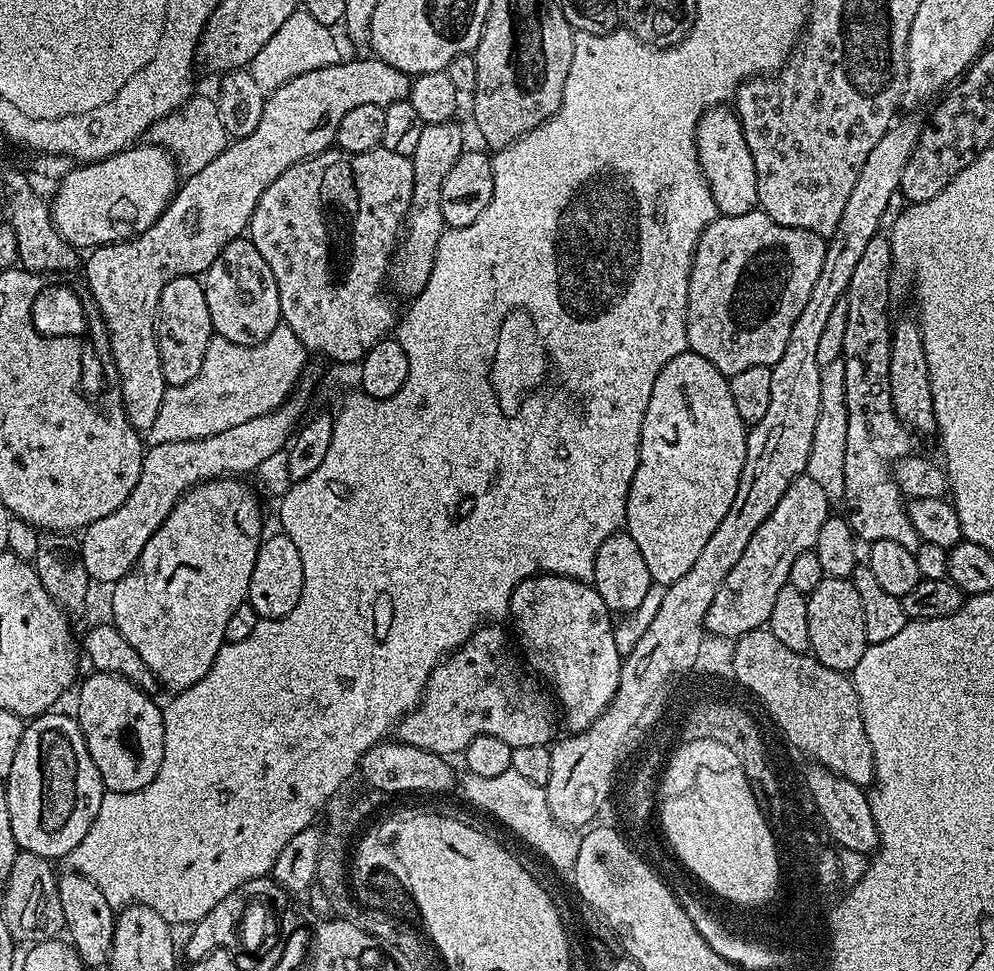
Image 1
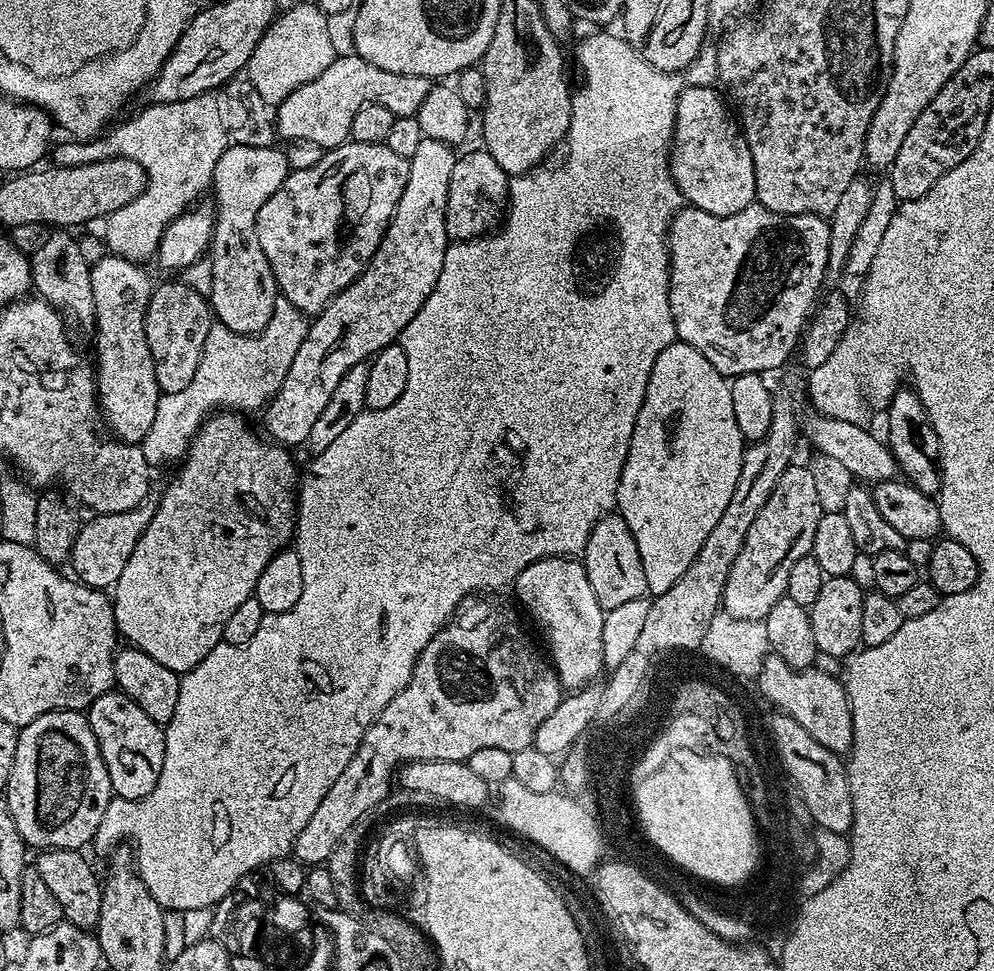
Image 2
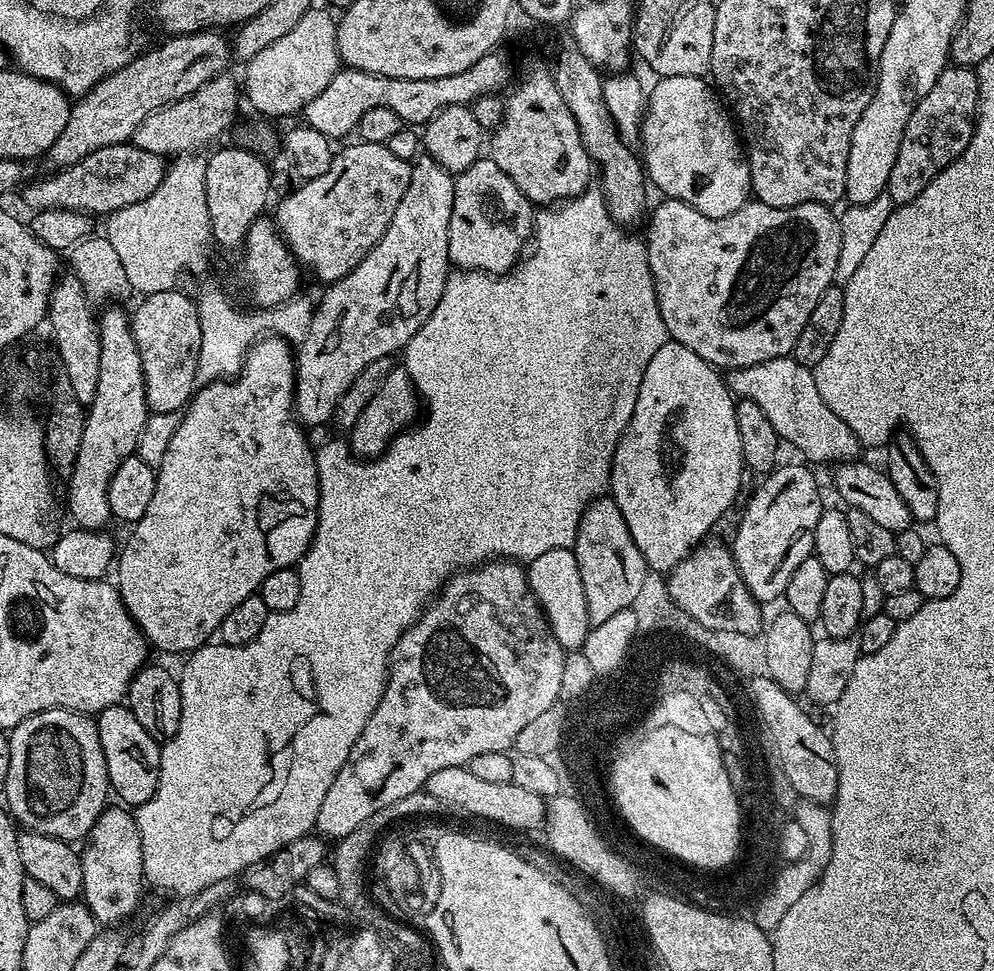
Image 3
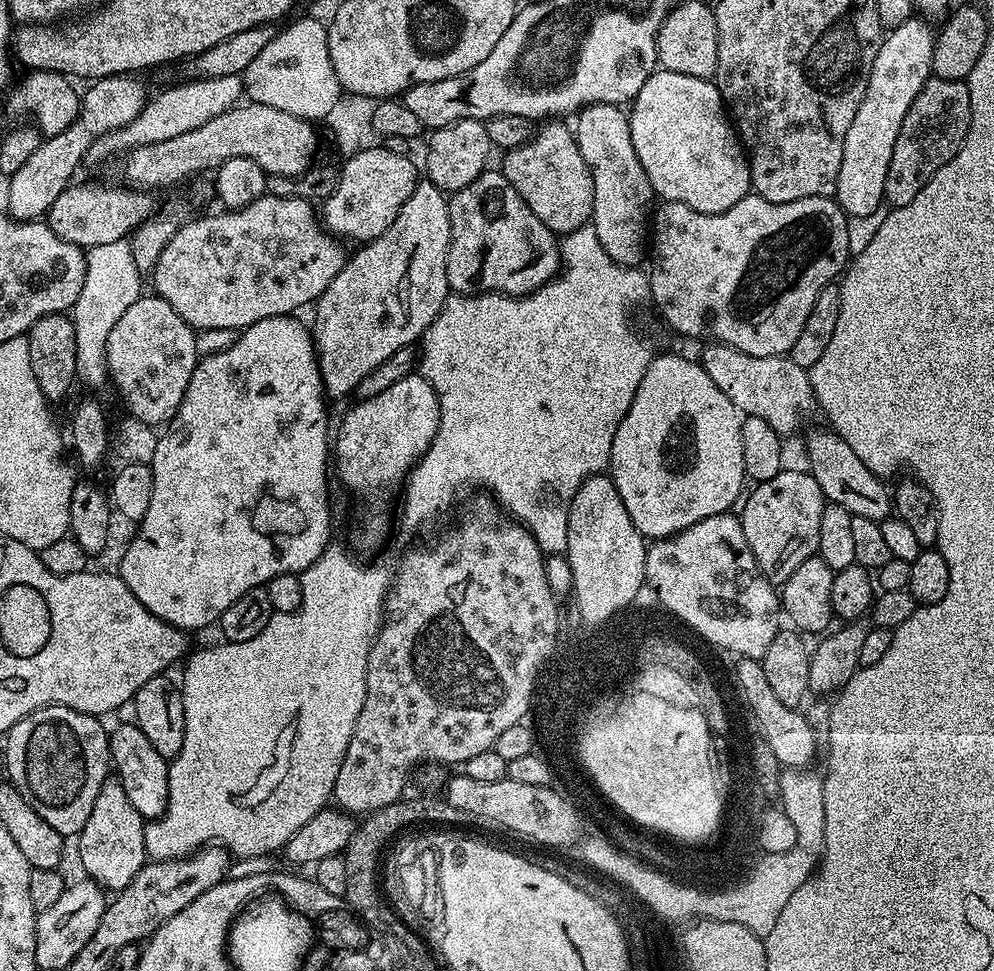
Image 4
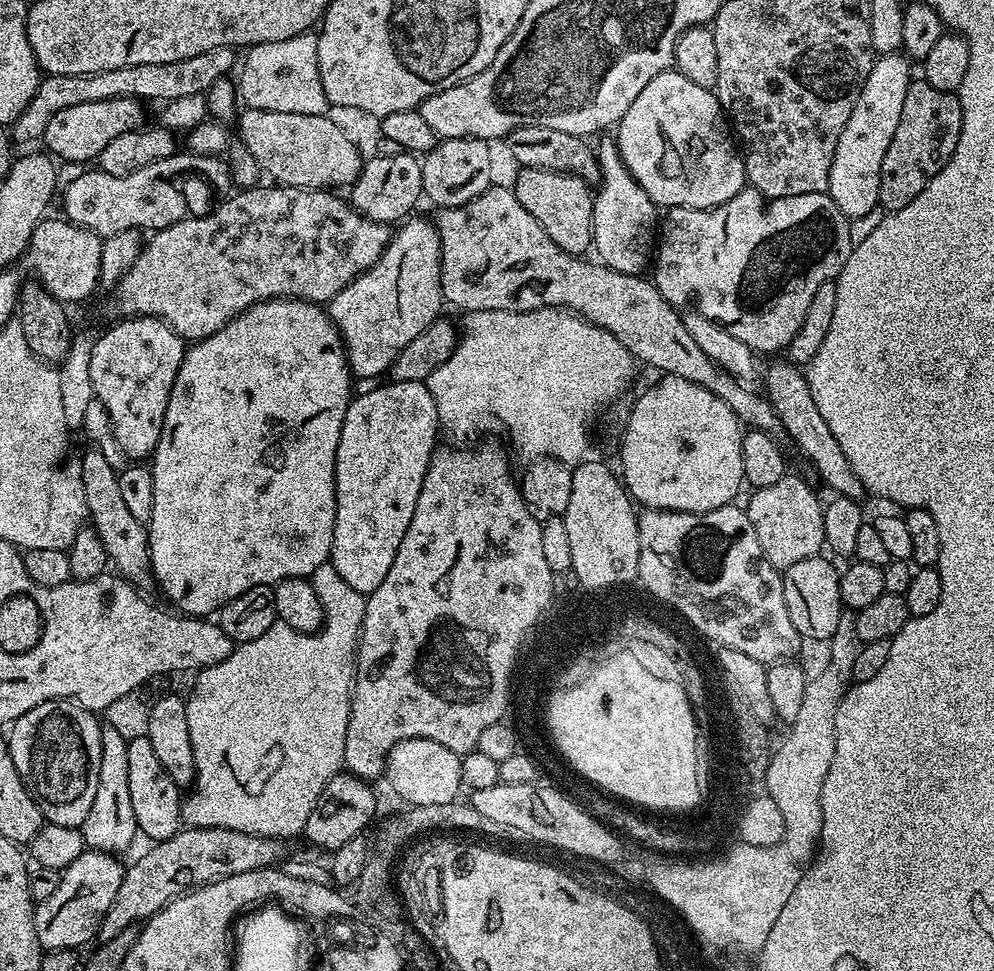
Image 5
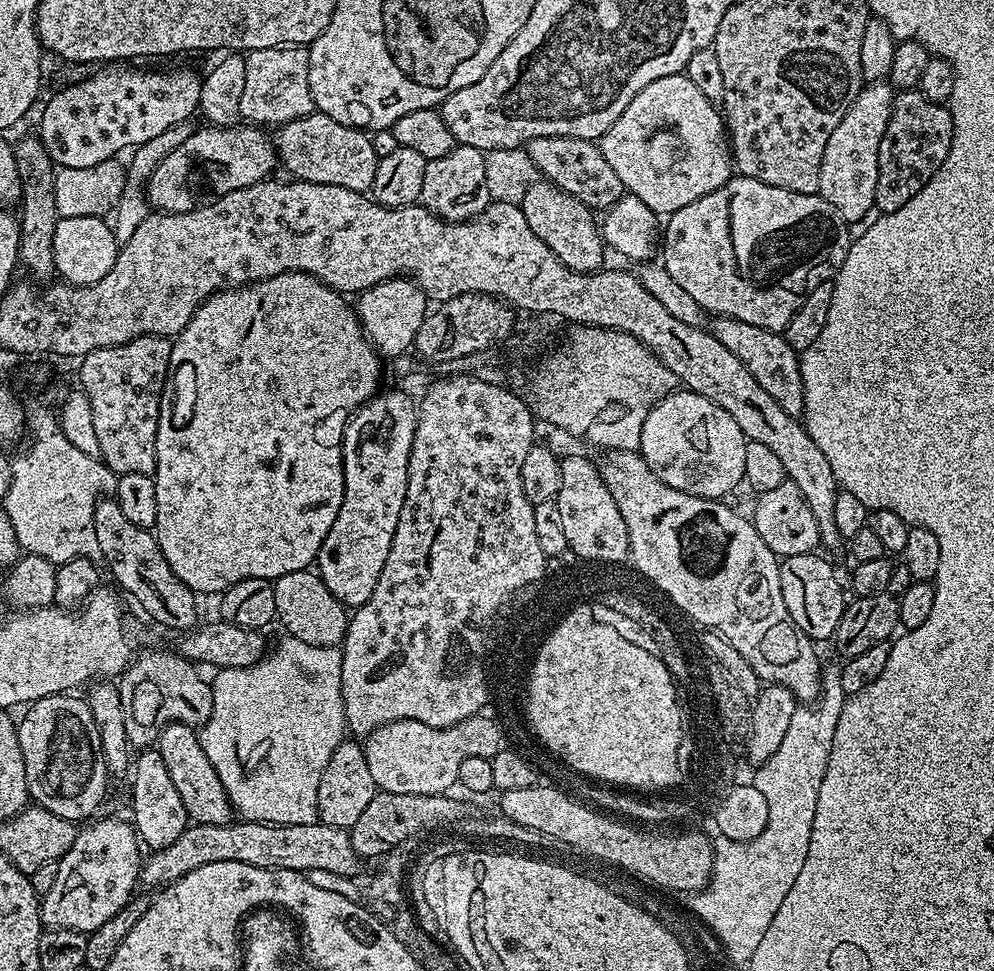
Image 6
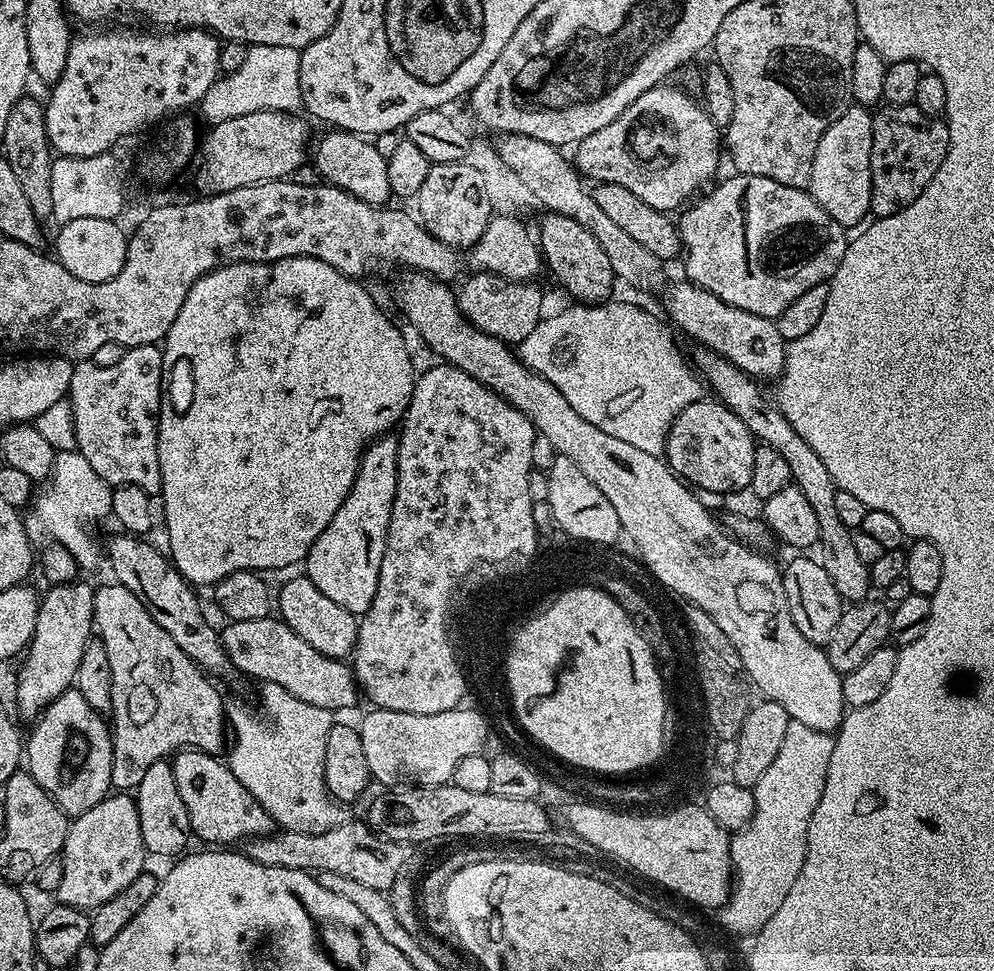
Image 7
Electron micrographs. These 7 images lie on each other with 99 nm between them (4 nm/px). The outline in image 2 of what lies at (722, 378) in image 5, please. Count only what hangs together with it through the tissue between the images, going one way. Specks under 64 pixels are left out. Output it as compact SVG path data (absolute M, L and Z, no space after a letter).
M483 150L457 155L450 174L450 190L446 198L446 230L449 241L475 240L491 233L501 223L508 203L508 173Z

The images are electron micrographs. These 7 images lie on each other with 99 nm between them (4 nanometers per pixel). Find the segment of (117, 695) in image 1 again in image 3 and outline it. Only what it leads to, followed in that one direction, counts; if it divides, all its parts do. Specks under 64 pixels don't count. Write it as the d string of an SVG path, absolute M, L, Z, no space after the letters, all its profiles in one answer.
M121 702L102 710L95 717L102 754L106 758L108 783L121 805L139 806L145 804L154 794L160 781L161 745L138 723L138 718Z

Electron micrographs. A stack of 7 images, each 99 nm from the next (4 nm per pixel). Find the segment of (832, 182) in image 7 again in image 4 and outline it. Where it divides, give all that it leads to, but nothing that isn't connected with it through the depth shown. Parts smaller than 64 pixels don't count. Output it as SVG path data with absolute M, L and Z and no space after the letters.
M913 18L902 26L891 29L881 39L880 49L874 58L874 66L870 70L866 94L858 106L858 114L854 114L854 122L850 122L850 130L846 130L846 142L842 146L842 166L838 170L834 199L847 217L871 214L885 203L886 170L890 170L890 154L894 154L894 142L898 142L898 130L902 126L902 118L906 118L910 102L918 98L918 90L922 90L922 86L932 75L934 32L927 27L931 28L923 19Z

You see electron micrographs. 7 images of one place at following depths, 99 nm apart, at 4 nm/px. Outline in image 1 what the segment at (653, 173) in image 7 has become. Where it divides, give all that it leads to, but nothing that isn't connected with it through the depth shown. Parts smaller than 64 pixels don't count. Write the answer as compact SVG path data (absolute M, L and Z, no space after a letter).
M713 105L704 112L696 127L696 149L700 155L700 168L707 178L708 188L715 200L717 211L724 216L737 216L755 211L757 202L757 174L754 160L750 155L750 148L742 134L740 120L735 111L727 105Z

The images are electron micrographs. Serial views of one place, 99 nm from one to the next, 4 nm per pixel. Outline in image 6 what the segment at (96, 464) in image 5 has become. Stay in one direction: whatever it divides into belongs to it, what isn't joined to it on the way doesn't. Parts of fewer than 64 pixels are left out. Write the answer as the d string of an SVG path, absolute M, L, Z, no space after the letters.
M101 498L96 504L96 509L94 510L94 534L98 534L100 560L103 563L108 563L108 572L117 580L115 583L121 593L127 594L129 592L136 599L137 606L150 619L157 620L164 628L173 628L176 634L183 634L197 627L197 593L193 592L190 586L186 586L186 582L182 582L178 578L178 574L174 574L174 570L170 570L170 562L166 562L155 535L149 529L142 526L134 526L134 522L127 520L126 514L122 514L122 509L118 507L118 502L115 498Z

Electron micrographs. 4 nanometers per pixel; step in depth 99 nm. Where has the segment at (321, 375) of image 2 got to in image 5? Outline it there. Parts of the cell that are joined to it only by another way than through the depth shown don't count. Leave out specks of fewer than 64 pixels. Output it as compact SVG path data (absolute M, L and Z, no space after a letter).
M413 215L411 218L405 219L391 233L386 250L378 258L378 262L374 262L374 266L370 266L370 270L366 270L361 276L354 278L345 288L338 290L338 294L334 294L334 298L329 300L326 305L328 317L334 321L337 330L340 332L340 339L344 341L344 353L348 355L348 367L352 369L353 377L360 379L361 376L362 379L368 380L371 376L382 375L383 372L385 375L392 365L395 364L398 354L402 354L402 350L406 346L410 346L410 342L414 342L414 338L418 338L418 334L422 334L422 330L426 330L426 326L433 324L441 315L440 304L443 305L445 303L445 298L442 294L442 286L440 285L440 235L435 223L431 219L423 220L422 217L415 216Z

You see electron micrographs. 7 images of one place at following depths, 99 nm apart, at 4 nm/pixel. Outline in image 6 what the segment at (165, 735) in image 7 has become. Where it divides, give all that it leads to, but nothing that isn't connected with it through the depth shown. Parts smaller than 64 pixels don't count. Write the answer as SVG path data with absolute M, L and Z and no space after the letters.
M179 651L137 655L119 677L122 706L127 714L126 738L133 749L143 750L157 743L166 724L203 726L212 716L212 685L200 677L201 669Z

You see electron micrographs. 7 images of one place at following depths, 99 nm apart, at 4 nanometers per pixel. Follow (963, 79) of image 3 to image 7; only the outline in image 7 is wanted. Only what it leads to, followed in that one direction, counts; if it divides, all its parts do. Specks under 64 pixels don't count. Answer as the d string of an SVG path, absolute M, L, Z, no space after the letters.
M914 103L877 107L872 118L870 146L871 215L889 216L915 204L917 198L923 196L930 178L938 174L938 166L942 166L949 146L950 130L941 117L922 114Z

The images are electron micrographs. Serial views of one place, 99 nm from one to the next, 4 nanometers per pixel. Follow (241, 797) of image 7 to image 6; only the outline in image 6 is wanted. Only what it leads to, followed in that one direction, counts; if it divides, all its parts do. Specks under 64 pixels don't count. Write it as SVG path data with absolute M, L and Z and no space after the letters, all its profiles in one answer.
M166 724L158 737L158 750L162 754L162 763L182 798L182 806L186 806L186 814L191 823L226 824L233 819L232 804L214 766L210 766L210 758L206 758L202 750L200 737L193 725Z

